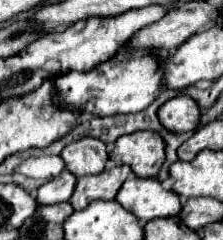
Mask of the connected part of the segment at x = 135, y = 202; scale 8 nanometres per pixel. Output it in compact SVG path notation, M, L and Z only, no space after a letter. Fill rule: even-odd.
M127 178L115 200L141 222L175 216L181 206L179 198L175 198L171 190L163 190L157 178Z

